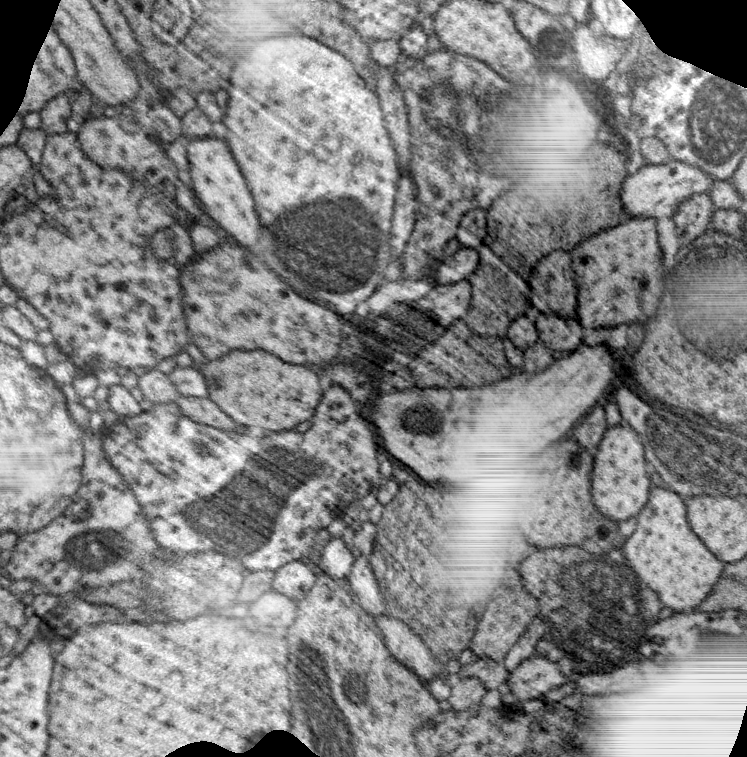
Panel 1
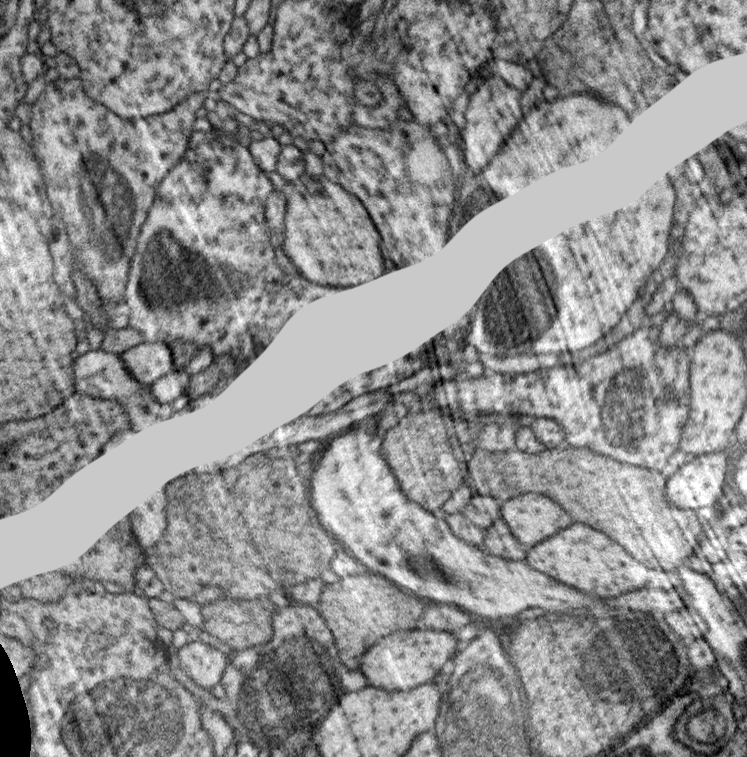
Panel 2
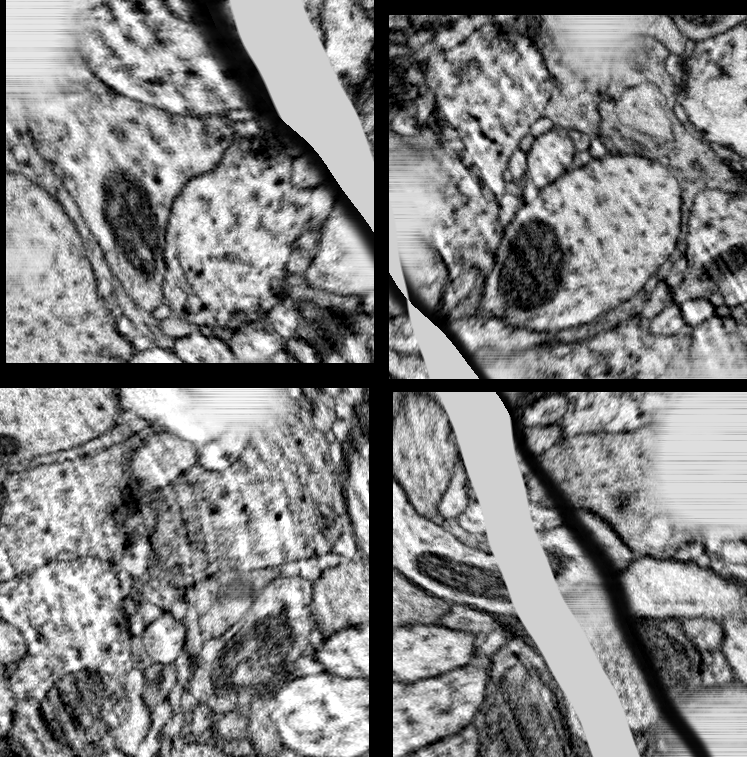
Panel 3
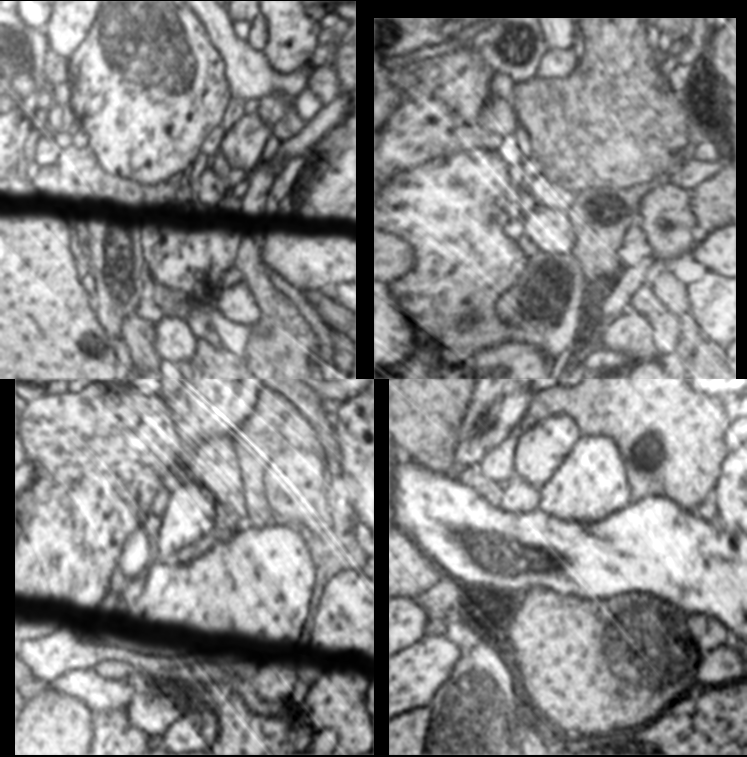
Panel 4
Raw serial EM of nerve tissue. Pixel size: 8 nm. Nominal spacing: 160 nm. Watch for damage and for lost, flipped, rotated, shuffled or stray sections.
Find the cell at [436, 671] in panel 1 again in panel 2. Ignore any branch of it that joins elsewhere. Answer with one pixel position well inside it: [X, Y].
[150, 507]

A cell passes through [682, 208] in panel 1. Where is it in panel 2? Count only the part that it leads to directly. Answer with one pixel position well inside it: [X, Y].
[686, 622]

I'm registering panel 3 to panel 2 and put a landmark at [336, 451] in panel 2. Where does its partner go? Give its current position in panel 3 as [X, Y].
[344, 434]

